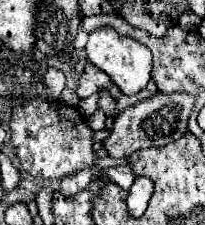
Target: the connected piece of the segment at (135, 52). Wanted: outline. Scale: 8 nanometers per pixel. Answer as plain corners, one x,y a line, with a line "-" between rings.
98,28
90,34
86,44
88,62
92,62
96,68
100,68
104,74
110,76
110,80
120,88
122,94
132,96
146,88
150,74
152,74
152,54
144,44
138,44
136,40
130,40
126,36
118,36
116,30
110,28

